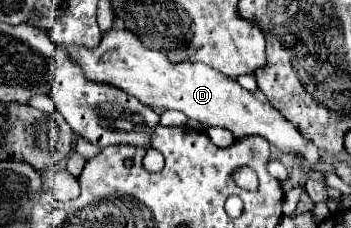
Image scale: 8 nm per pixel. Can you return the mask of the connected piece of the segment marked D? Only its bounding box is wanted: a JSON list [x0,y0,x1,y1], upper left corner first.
[68,28,322,164]

